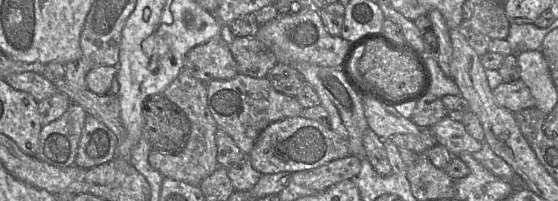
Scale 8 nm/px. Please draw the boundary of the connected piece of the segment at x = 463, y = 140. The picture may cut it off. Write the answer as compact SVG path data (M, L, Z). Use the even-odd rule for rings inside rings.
M448 115L434 124L431 128L421 128L421 129L431 129L434 134L437 143L445 146L453 156L458 156L462 152L475 153L482 149L482 142L474 139L465 129L464 125L461 122L456 122L451 119Z

